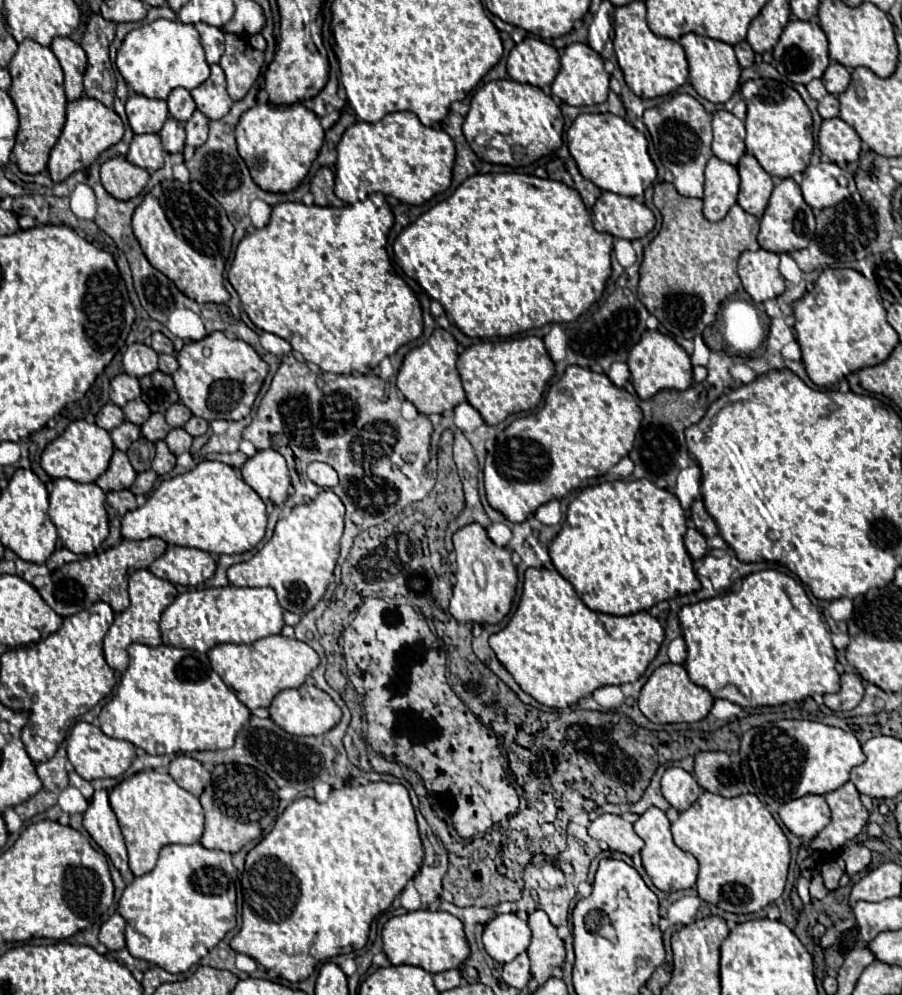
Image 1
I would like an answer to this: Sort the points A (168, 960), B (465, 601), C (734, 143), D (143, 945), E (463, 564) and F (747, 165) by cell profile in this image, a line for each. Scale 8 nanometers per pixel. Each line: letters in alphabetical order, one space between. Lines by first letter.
A D
B E
C
F

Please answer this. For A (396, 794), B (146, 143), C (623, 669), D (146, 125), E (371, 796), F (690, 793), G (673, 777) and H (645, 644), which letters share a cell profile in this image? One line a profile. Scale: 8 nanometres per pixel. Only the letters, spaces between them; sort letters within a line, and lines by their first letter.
A E
B
C H
D
F G

